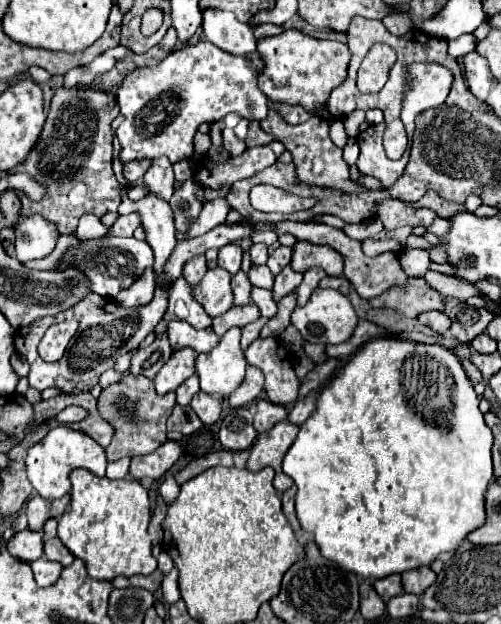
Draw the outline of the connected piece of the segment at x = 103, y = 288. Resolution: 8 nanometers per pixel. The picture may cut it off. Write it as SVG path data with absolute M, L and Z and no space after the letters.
M105 236L95 240L81 240L77 246L71 246L63 254L54 269L67 270L69 266L81 266L81 272L85 274L91 292L101 294L103 298L115 298L123 288L129 288L147 266L153 266L153 250L145 240L137 238Z

